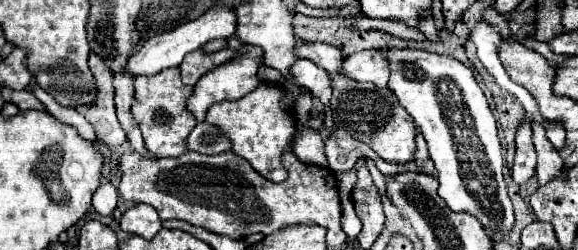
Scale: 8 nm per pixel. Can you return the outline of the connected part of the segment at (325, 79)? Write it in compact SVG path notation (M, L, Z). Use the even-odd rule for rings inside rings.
M299 60L295 62L295 66L291 66L291 78L287 78L287 82L309 88L313 96L317 96L325 104L324 127L329 136L332 133L333 118L330 107L331 80L328 73L317 65L311 64L309 60Z

